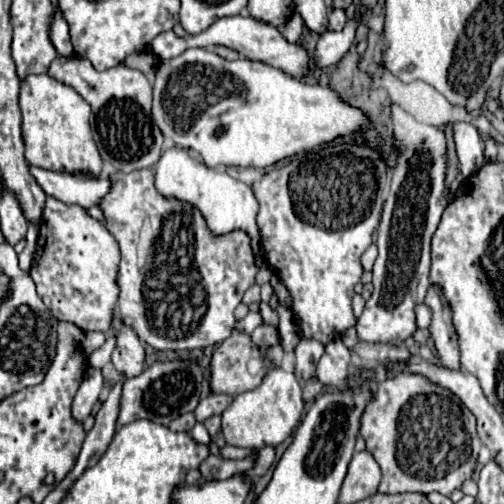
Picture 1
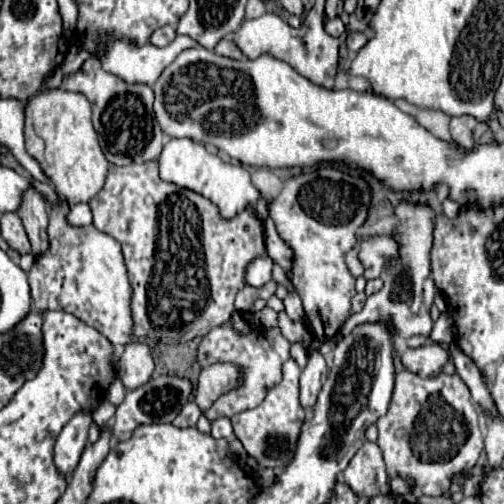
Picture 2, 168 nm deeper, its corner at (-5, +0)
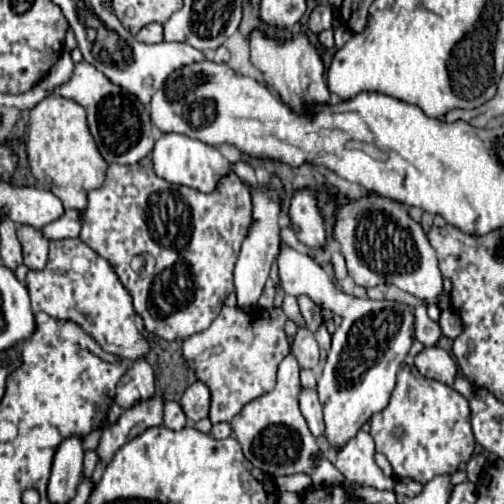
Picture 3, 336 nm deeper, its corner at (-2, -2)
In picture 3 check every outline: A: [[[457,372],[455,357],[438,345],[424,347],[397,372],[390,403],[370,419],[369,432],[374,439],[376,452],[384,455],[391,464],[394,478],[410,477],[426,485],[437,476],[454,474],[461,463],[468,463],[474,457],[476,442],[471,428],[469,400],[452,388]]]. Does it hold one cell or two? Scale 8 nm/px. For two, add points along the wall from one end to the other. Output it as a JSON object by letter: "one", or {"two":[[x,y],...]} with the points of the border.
{"A":{"two":[[411,361],[422,375],[451,386]]}}

